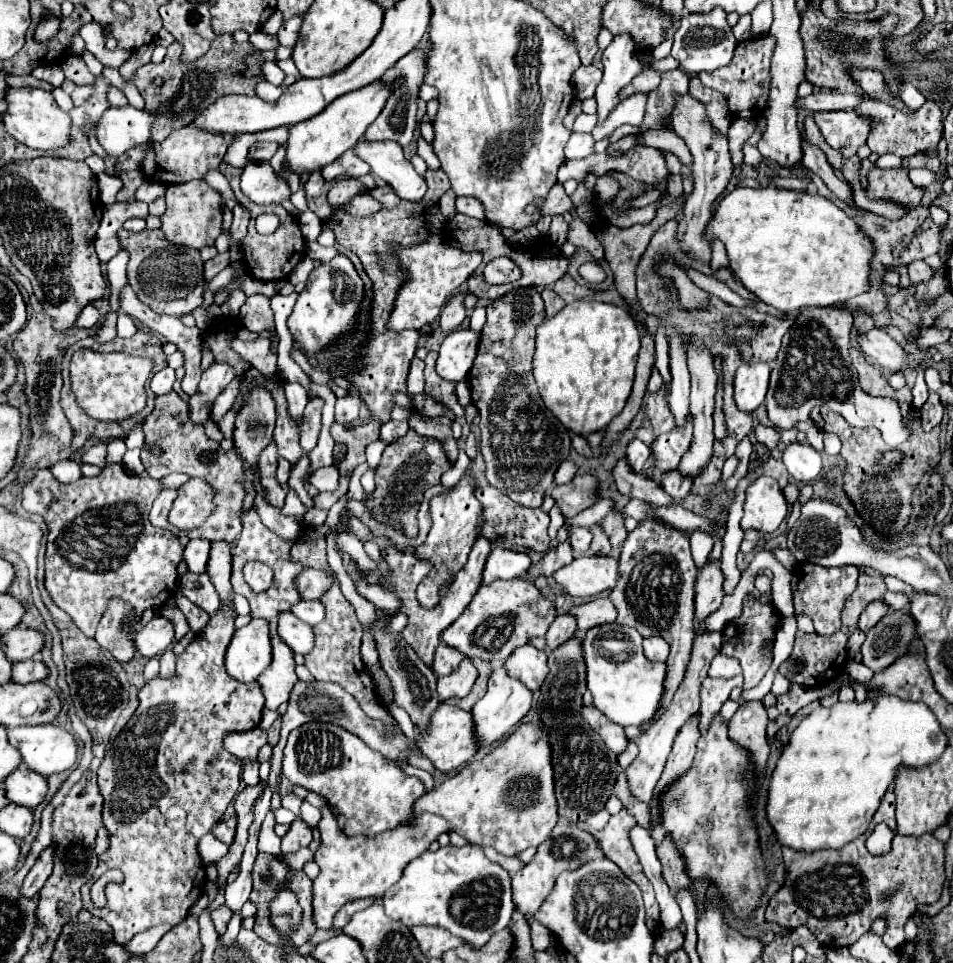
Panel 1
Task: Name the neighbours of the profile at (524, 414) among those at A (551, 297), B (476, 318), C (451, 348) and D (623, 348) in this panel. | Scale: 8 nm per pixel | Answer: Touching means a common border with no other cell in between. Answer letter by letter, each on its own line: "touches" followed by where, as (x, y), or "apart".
A: touches (543, 303)
B: touches (485, 320)
C: touches (475, 356)
D: touches (537, 386)

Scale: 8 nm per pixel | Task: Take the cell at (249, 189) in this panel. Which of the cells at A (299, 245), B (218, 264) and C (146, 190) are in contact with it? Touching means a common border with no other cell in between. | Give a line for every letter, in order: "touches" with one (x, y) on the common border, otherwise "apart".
A: touches (249, 198)
B: apart
C: apart

